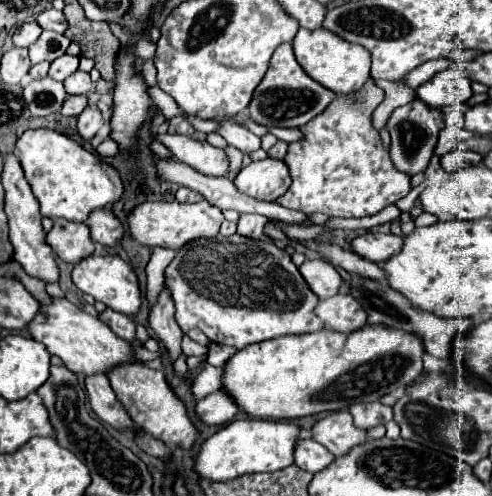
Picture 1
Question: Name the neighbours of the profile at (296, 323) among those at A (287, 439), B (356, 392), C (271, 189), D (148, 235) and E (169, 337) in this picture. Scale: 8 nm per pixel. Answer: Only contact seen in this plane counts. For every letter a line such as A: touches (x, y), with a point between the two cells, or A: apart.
A: apart
B: touches (280, 336)
C: apart
D: touches (196, 239)
E: touches (175, 309)

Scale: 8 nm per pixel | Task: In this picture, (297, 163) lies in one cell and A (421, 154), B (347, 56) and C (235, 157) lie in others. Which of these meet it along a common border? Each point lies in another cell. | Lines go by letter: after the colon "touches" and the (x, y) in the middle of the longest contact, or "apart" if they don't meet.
A: touches (396, 166)
B: touches (356, 90)
C: apart

